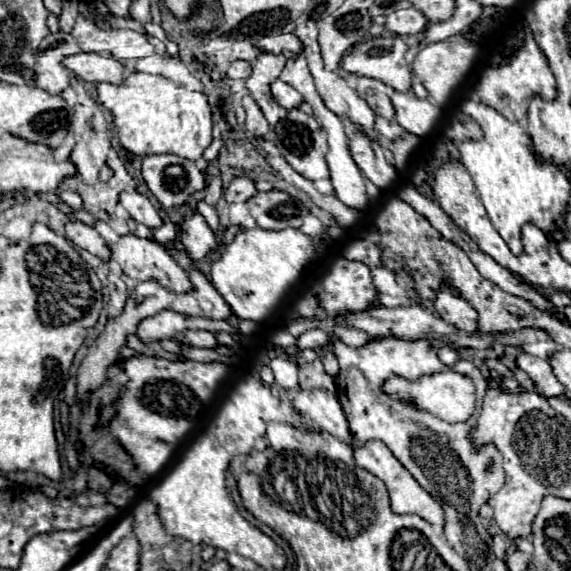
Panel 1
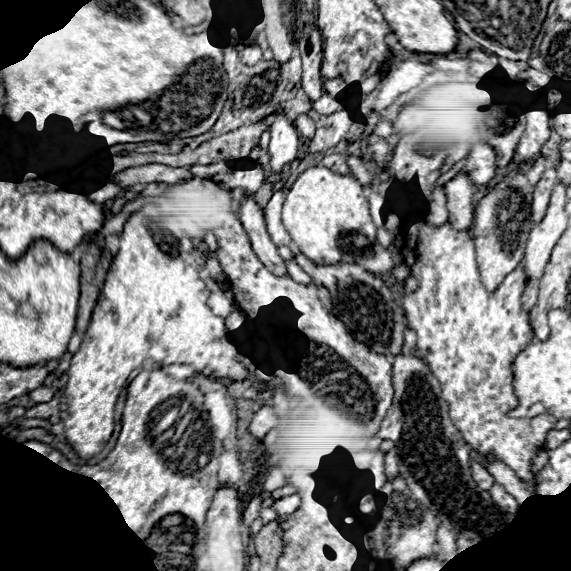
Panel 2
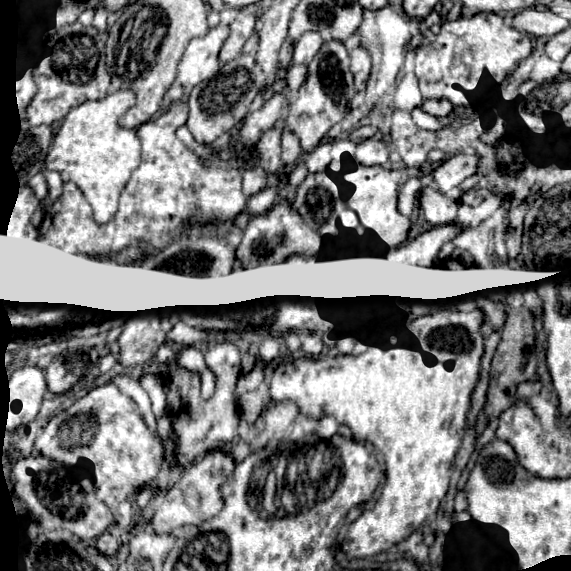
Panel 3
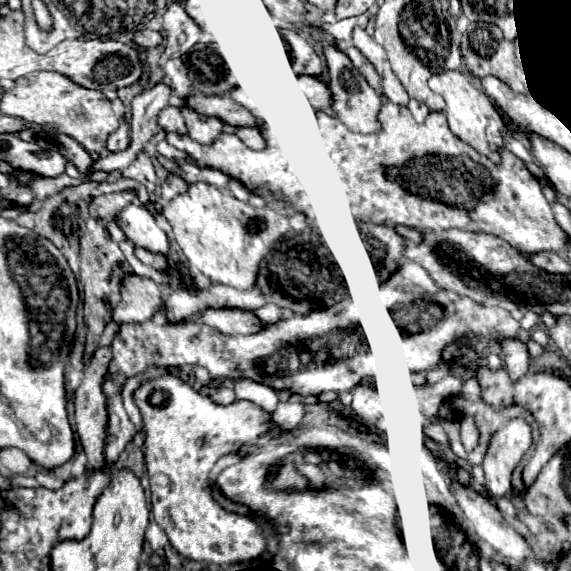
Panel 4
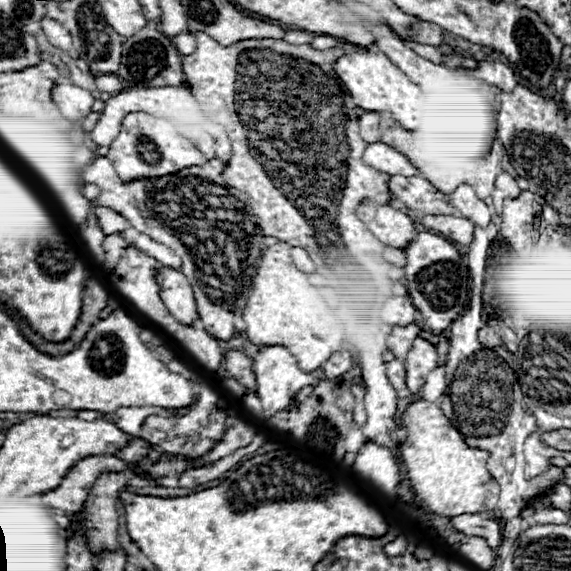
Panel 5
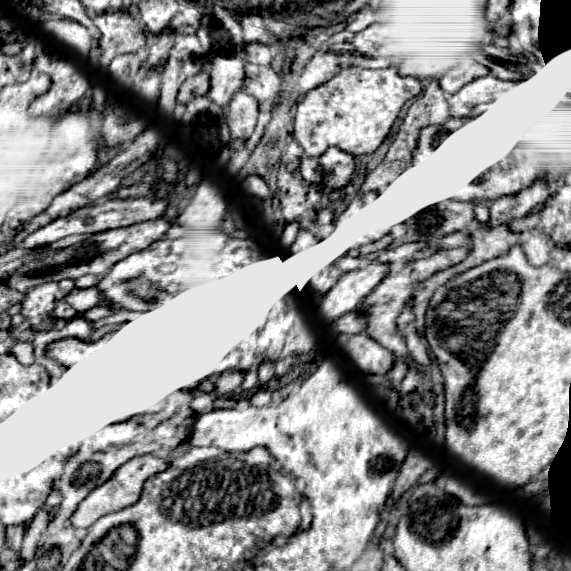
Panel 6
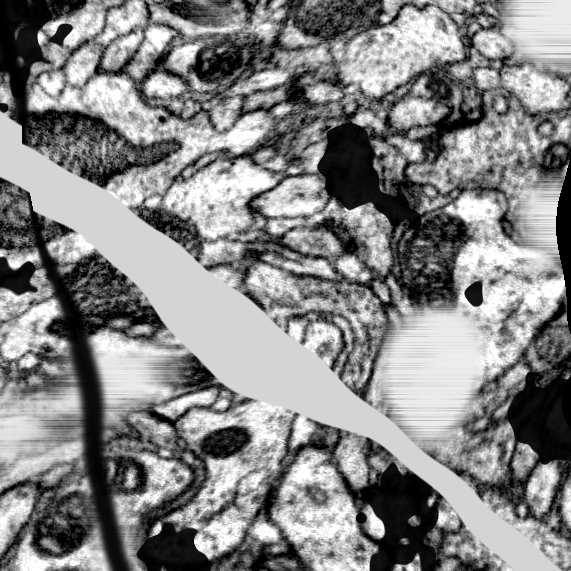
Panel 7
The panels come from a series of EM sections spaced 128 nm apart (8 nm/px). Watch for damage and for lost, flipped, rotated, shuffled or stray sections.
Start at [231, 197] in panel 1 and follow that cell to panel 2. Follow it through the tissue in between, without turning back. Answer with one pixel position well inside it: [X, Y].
[358, 169]

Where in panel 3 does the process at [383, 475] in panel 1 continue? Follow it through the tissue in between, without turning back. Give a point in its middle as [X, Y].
[198, 494]

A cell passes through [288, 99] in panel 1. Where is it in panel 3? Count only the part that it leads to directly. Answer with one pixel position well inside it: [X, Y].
[304, 50]

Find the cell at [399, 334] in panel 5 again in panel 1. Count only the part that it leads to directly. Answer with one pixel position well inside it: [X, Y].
[255, 122]

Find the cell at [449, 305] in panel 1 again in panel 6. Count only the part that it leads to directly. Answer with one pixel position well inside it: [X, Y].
[38, 303]

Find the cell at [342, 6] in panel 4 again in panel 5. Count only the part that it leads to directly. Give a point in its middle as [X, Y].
[507, 186]

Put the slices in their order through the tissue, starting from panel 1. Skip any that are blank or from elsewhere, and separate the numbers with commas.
1, 6, 3, 2, 4, 7, 5

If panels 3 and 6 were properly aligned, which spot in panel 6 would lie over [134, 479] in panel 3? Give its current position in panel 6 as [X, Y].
[42, 492]

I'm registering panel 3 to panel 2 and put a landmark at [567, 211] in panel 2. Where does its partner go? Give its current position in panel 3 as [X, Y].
[203, 33]

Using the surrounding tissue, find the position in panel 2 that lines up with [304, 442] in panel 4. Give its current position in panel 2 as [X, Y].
[206, 405]

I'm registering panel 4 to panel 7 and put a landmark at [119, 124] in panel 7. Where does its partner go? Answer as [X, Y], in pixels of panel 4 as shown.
[372, 144]

